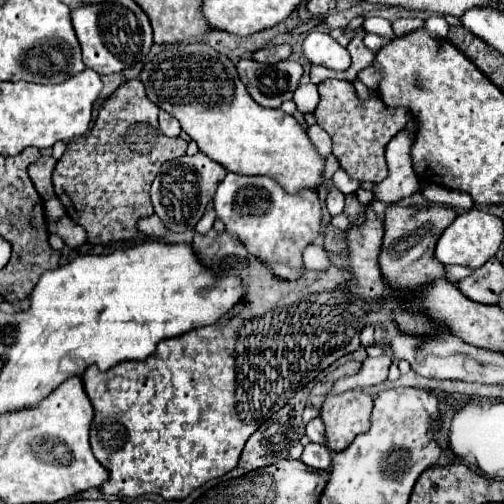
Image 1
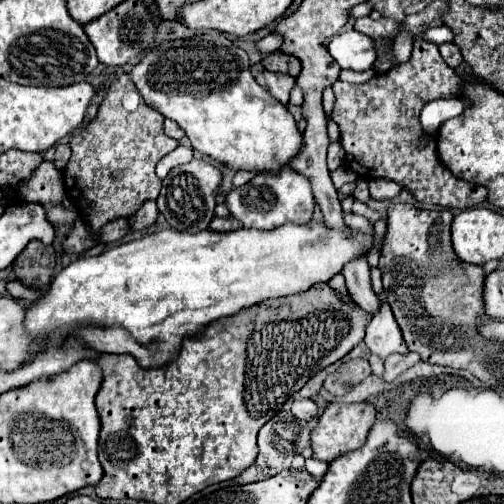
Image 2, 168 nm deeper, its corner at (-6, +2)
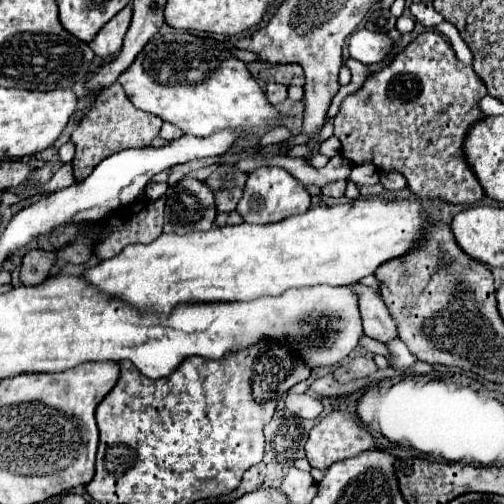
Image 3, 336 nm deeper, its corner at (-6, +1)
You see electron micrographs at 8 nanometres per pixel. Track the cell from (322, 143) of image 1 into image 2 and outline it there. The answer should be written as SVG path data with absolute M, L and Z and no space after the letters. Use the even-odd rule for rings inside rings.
M331 142L329 144L329 150L327 150L327 164L329 164L329 170L337 170L341 164L343 164L343 148L339 142Z

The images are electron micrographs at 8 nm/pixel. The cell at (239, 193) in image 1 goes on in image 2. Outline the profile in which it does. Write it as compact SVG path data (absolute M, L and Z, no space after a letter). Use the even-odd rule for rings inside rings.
M281 168L277 176L269 174L257 174L249 186L245 188L233 188L227 198L225 206L229 208L231 216L237 218L245 228L257 228L257 230L273 230L283 226L283 222L293 224L307 224L313 218L315 210L315 198L311 192L311 184L305 176L295 172L293 168Z

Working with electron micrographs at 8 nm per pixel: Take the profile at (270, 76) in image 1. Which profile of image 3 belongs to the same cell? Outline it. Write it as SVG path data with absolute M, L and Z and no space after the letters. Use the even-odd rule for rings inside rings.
M269 83L265 95L267 95L267 99L271 99L271 105L277 105L287 99L287 87L279 85L279 83Z

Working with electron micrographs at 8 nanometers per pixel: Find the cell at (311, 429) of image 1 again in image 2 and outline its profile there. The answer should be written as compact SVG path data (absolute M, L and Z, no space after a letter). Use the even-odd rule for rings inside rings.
M307 398L305 400L295 400L293 406L291 406L291 412L293 412L293 416L297 420L305 420L305 422L309 422L309 420L319 416L317 404L313 400L307 400Z

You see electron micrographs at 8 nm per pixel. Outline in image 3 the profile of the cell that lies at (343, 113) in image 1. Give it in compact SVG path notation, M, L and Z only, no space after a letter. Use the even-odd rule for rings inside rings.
M425 31L417 35L403 51L399 51L393 57L393 63L371 73L359 91L345 97L337 117L333 119L333 135L341 141L345 159L355 165L371 161L379 167L379 171L399 171L405 175L409 189L417 197L439 197L447 203L475 205L483 197L483 187L465 159L463 141L469 129L485 119L479 109L479 99L485 95L485 83L479 75L475 75L473 67L461 63L441 35L435 31Z

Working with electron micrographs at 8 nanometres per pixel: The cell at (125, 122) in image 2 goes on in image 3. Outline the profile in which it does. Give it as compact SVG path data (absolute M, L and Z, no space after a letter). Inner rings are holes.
M113 83L109 87L105 87L93 107L89 109L89 113L83 115L83 119L79 121L77 129L71 135L71 141L77 147L75 159L73 159L73 171L75 171L75 179L83 181L95 167L97 163L101 163L105 157L129 149L129 147L149 147L151 141L157 137L159 129L161 129L163 121L151 113L139 111L125 95L123 87L119 83Z

